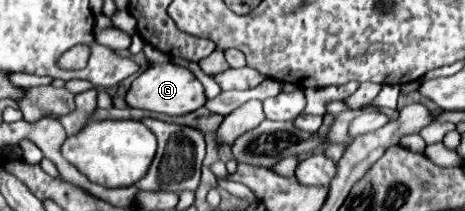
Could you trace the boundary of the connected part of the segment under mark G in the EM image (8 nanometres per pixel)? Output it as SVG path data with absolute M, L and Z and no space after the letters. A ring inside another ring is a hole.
M145 46L145 50L147 50L149 60L153 62L153 66L133 80L133 84L127 92L127 98L125 98L127 106L153 110L153 112L163 112L163 114L169 114L169 116L181 116L185 112L193 112L193 110L201 108L207 102L201 82L187 68L181 68L181 66L173 64L167 58L167 54L163 54L155 48Z

